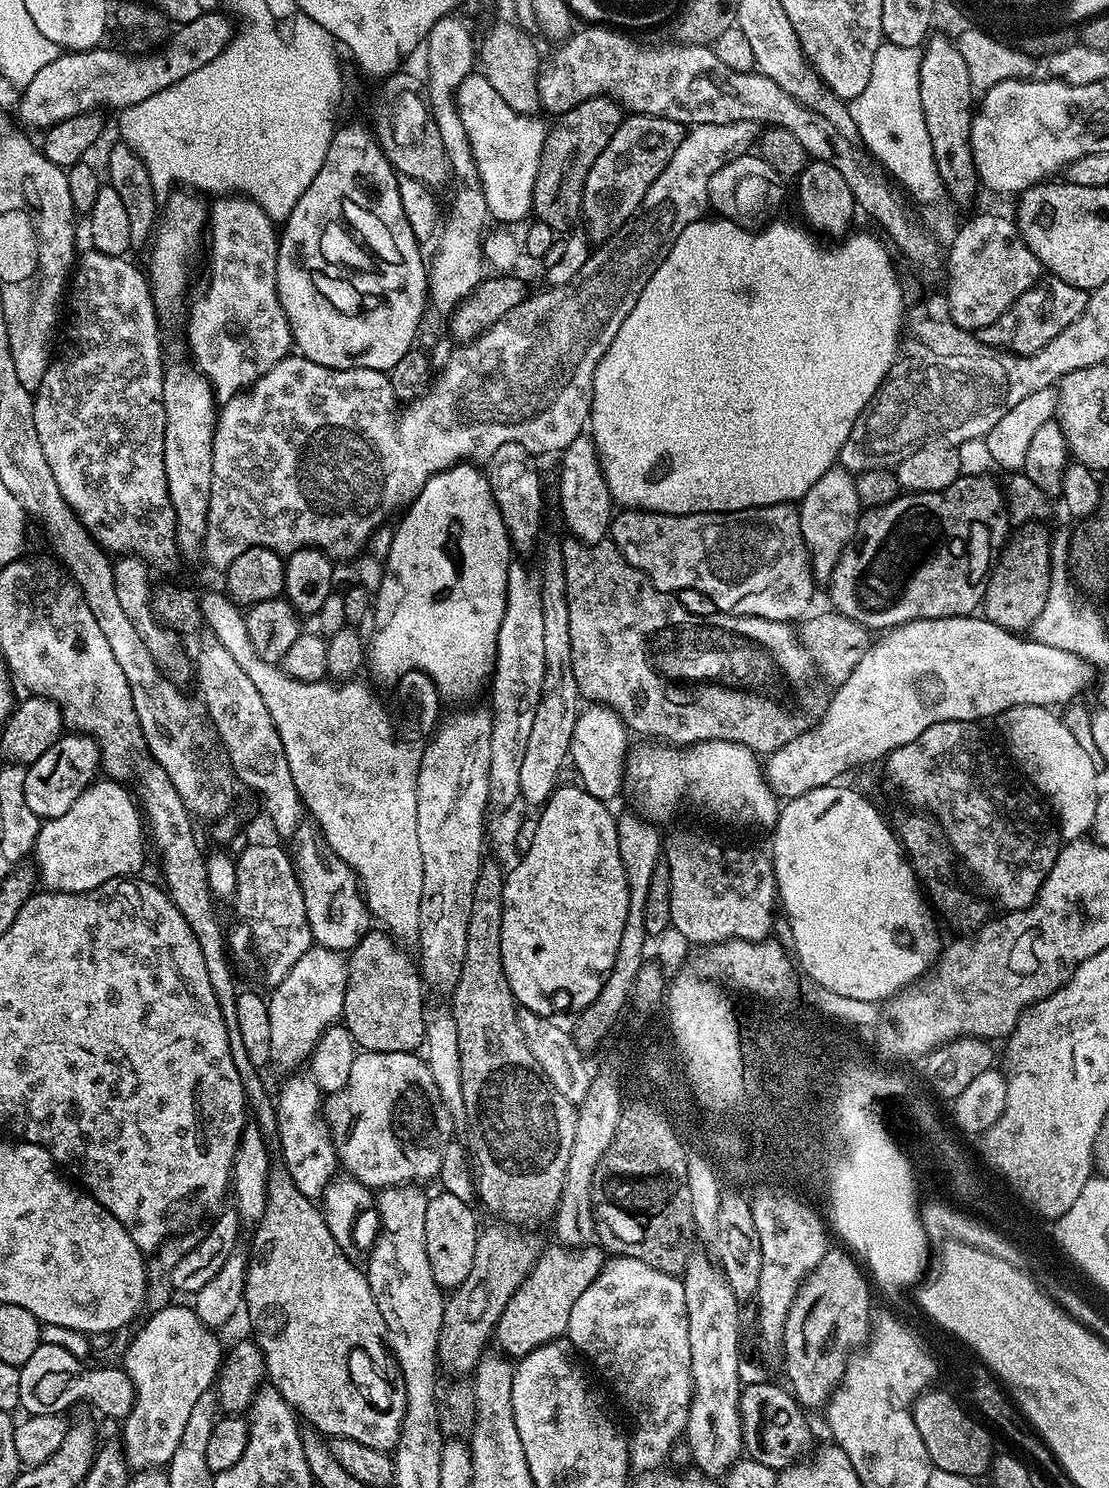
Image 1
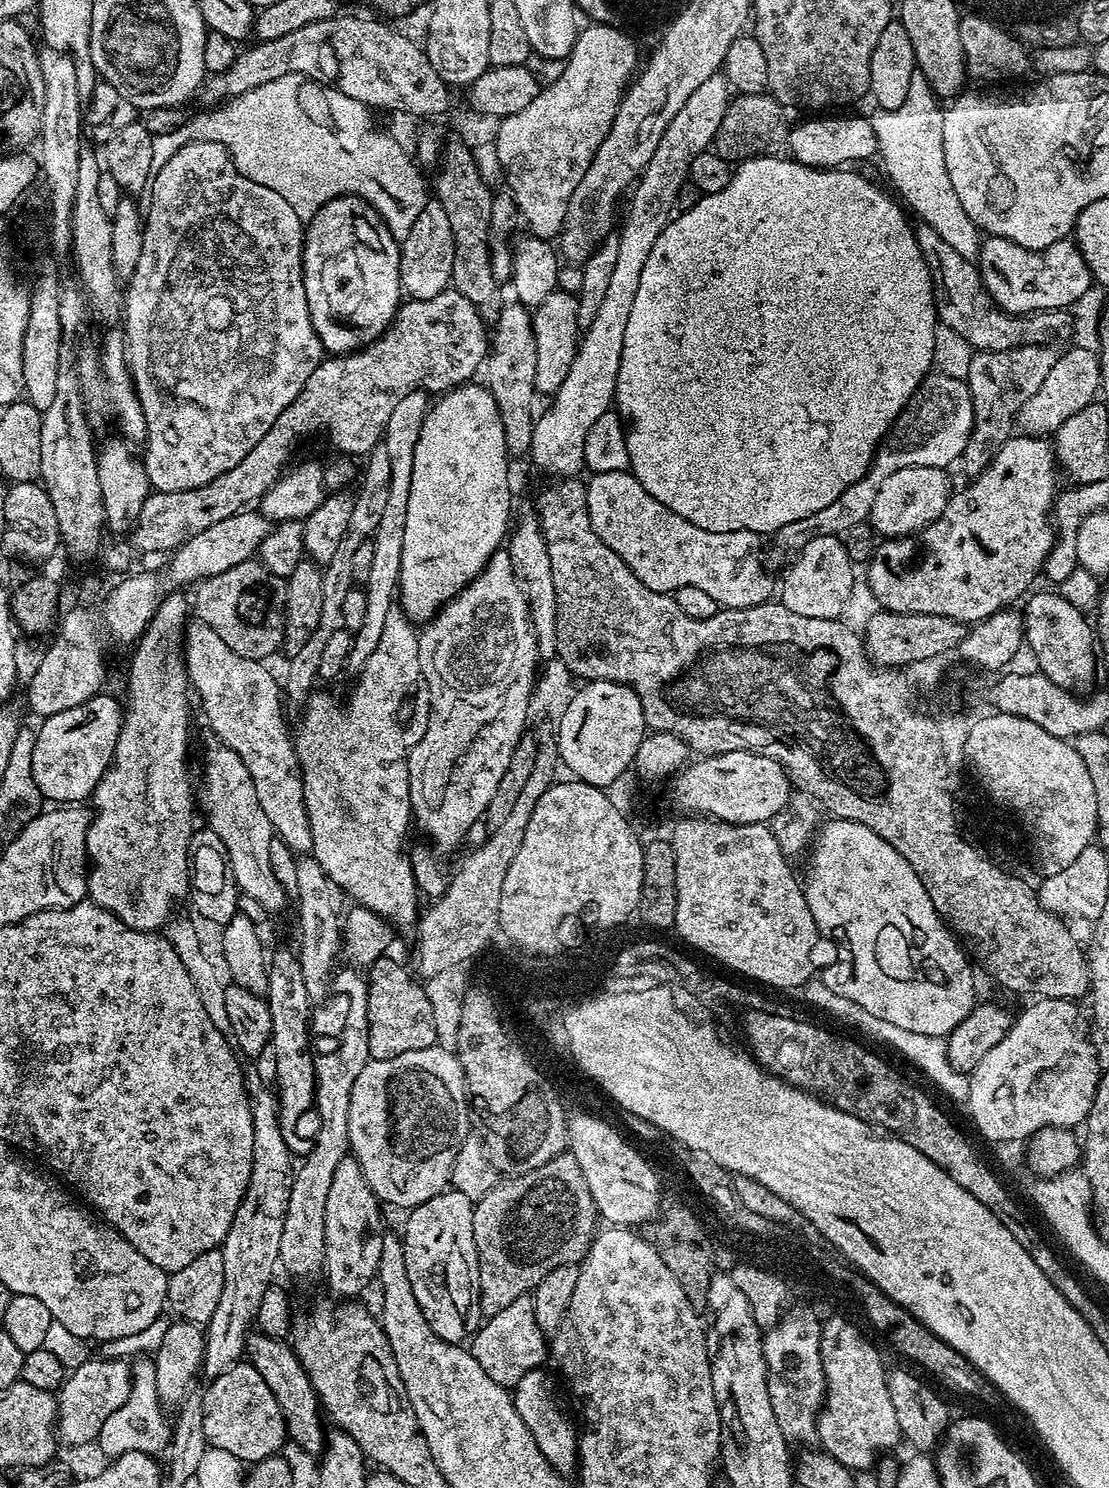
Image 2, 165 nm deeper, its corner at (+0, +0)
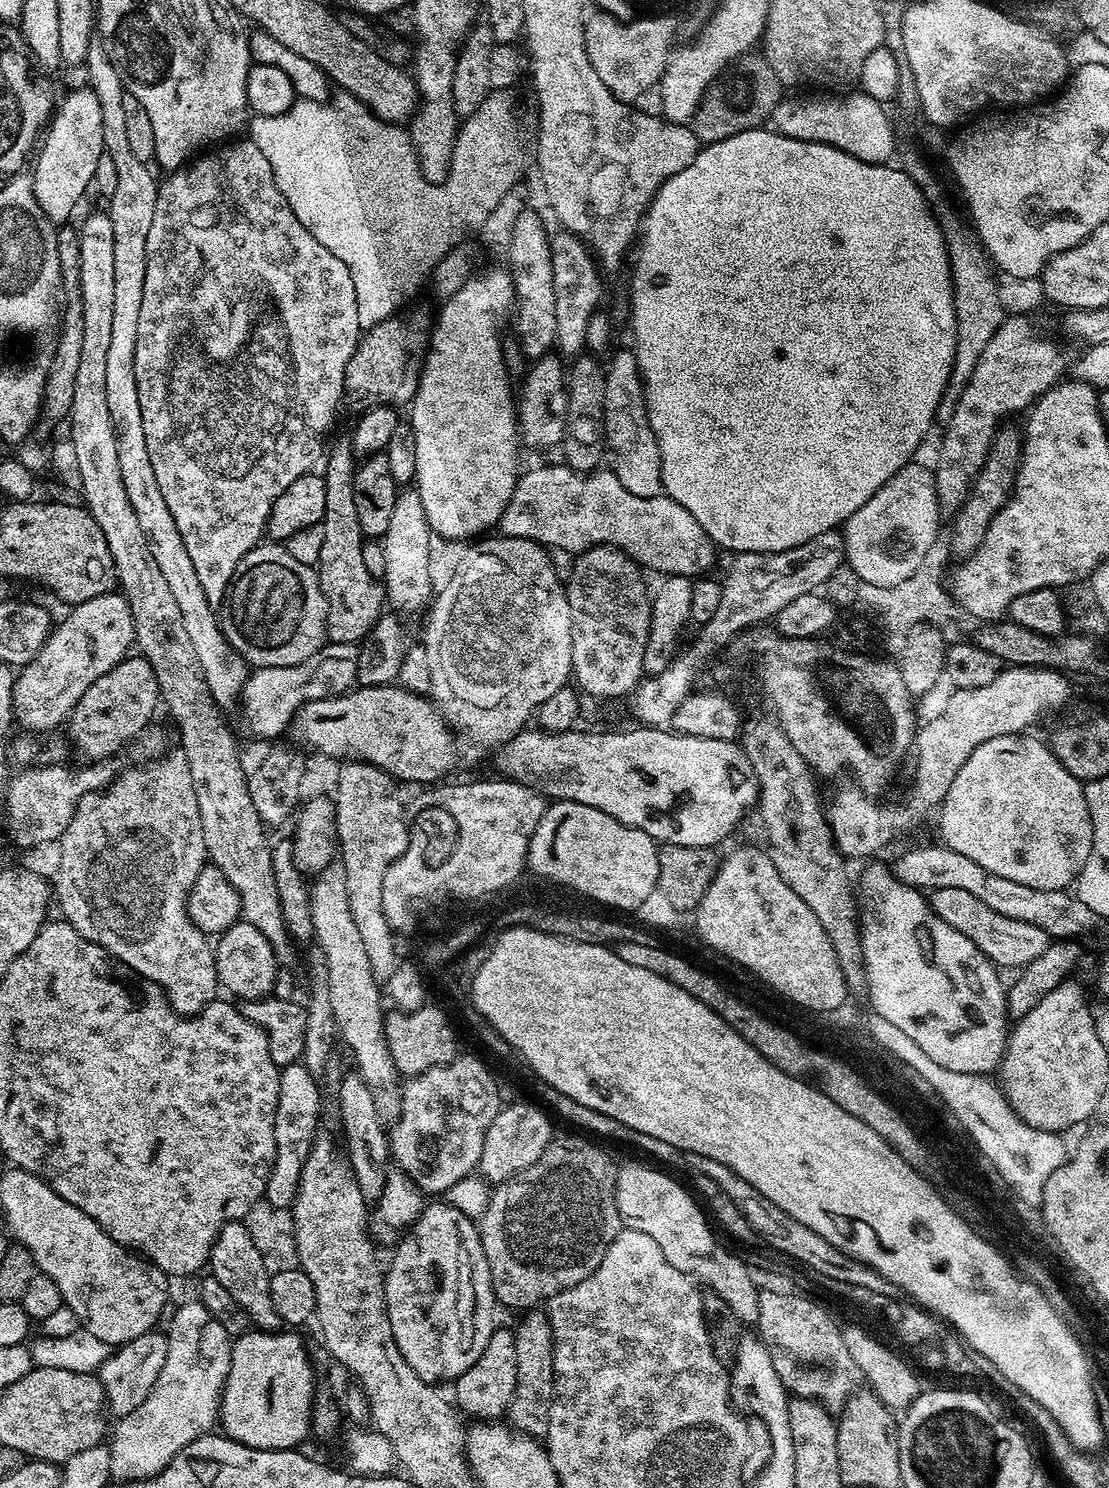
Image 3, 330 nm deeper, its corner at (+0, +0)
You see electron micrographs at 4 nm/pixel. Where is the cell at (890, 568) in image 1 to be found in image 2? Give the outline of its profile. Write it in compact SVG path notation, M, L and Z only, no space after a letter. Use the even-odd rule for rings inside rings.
M1023 434L1012 435L1011 438L1004 443L1002 450L998 450L998 454L994 454L990 466L986 466L986 470L982 470L982 474L975 476L961 492L953 491L951 495L949 495L948 501L946 502L946 510L942 510L942 514L938 514L938 518L934 522L927 524L921 532L917 532L910 536L888 538L875 545L875 552L873 553L871 560L866 564L866 570L868 570L866 579L870 586L870 590L874 594L877 605L885 612L942 614L946 618L954 618L955 620L962 621L965 626L976 624L980 620L990 618L998 611L1015 605L1012 603L1014 603L1016 599L1019 601L1021 597L1033 587L1031 584L1035 582L1036 576L1038 580L1038 577L1043 573L1044 563L1052 549L1054 524L1050 519L1050 513L1053 511L1054 501L1058 495L1056 476L1058 477L1056 454L1053 445L1049 443L1047 439L1038 436L1026 436Z

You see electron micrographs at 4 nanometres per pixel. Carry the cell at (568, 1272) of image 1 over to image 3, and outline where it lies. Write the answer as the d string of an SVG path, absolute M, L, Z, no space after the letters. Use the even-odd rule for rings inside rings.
M497 1327L496 1331L490 1334L490 1342L486 1342L486 1350L478 1354L478 1362L474 1362L474 1366L470 1366L466 1374L455 1380L454 1404L465 1417L476 1416L472 1418L488 1422L507 1413L510 1398L514 1398L514 1381L518 1378L518 1349L514 1347L515 1341L516 1333L511 1327Z

